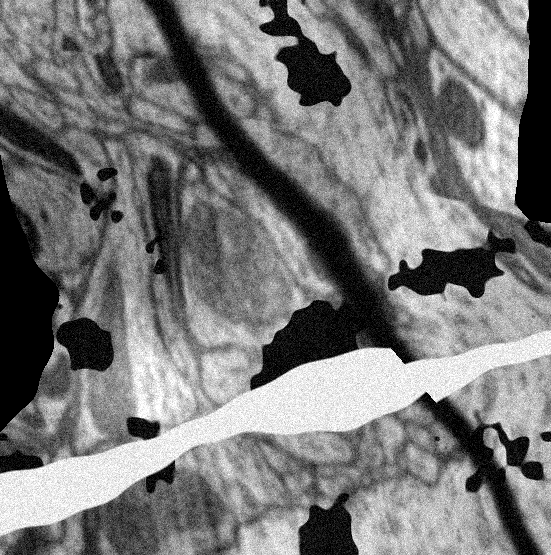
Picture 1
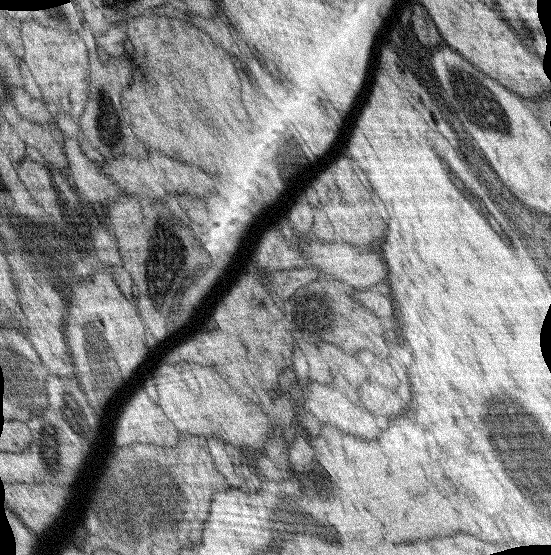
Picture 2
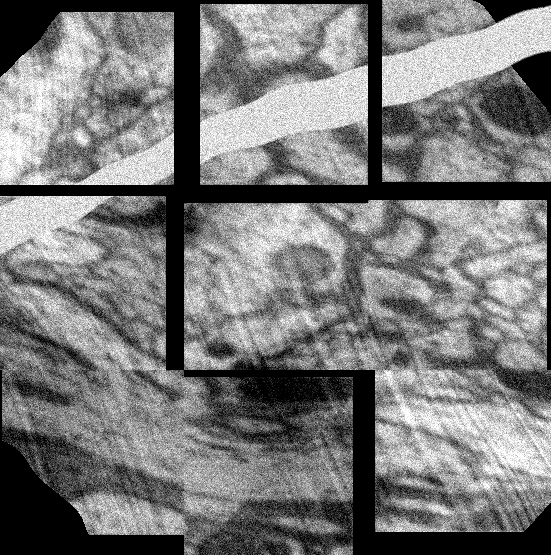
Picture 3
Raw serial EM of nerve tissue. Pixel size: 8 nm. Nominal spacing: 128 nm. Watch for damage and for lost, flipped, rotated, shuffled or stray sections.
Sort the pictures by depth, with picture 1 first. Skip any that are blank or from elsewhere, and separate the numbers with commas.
1, 2, 3

